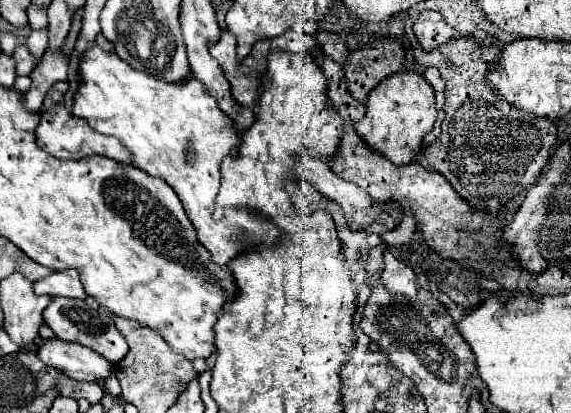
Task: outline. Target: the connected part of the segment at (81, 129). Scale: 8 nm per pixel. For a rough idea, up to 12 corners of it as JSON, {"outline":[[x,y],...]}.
{"outline":[[62,103],[40,111],[36,143],[58,159],[104,155],[130,163]]}

